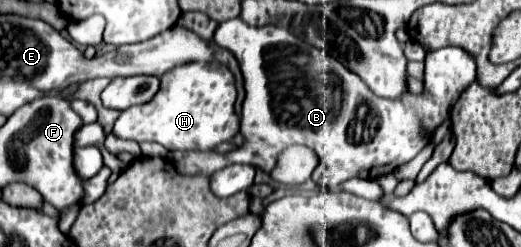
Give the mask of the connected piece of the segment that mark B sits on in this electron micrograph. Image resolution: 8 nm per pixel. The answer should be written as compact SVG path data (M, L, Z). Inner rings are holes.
M236 17L218 25L214 41L232 51L238 63L242 61L240 69L246 83L246 99L242 105L240 133L245 142L234 149L234 155L232 151L168 153L176 171L190 177L210 177L232 165L232 161L250 163L270 173L286 147L306 145L318 155L314 181L324 189L336 189L352 177L362 177L362 173L368 173L370 179L378 179L408 163L424 149L426 139L422 137L422 129L432 131L446 121L452 103L476 79L474 55L462 47L444 47L426 55L424 95L406 93L402 99L386 101L376 97L362 79L340 61L294 37L282 25L252 27ZM364 105L368 111L358 119L360 107Z

